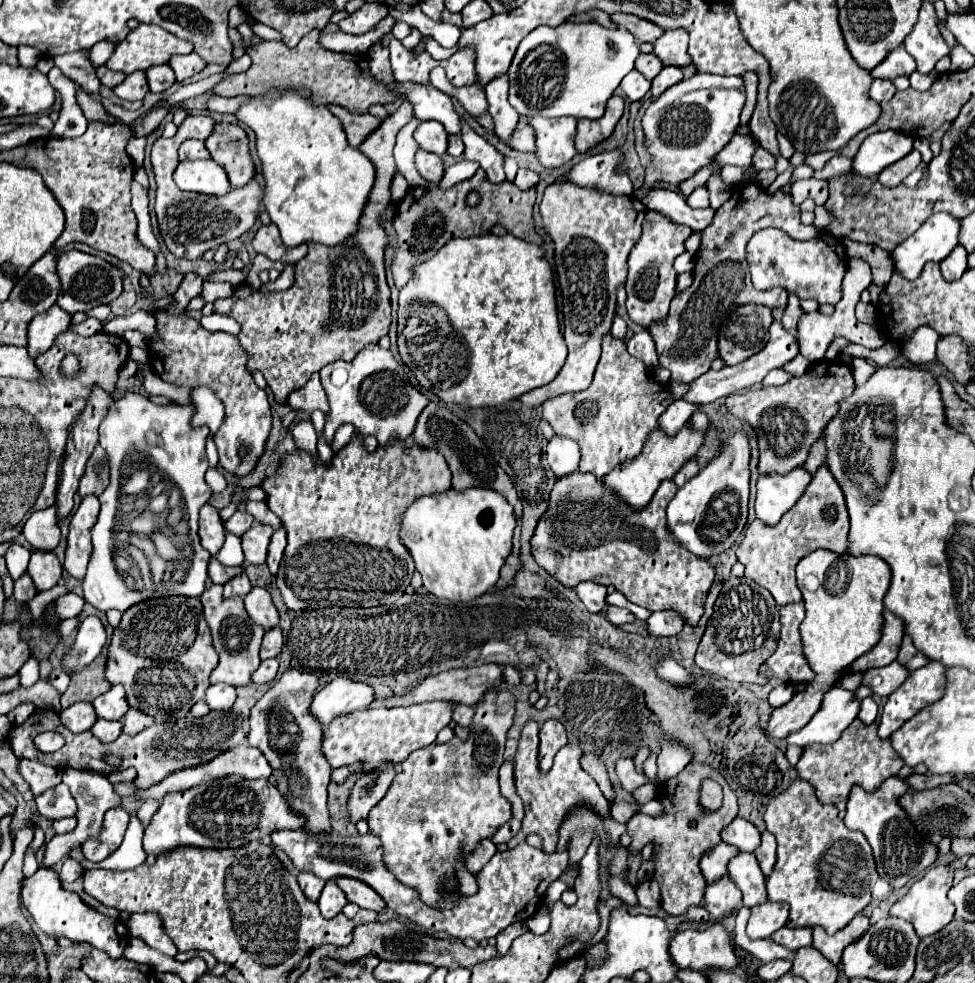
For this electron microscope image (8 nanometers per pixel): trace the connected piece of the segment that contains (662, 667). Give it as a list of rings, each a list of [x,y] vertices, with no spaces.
[[[665,658],[659,662],[659,668],[657,668],[657,674],[663,678],[663,680],[669,680],[673,684],[689,684],[693,680],[693,676],[683,668],[679,666],[673,658]]]

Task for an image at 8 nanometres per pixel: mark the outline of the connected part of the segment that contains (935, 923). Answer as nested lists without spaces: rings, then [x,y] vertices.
[[[931,866],[927,870],[927,874],[921,880],[917,880],[907,890],[907,894],[891,906],[889,916],[911,922],[919,938],[925,938],[925,936],[931,936],[931,934],[943,930],[953,920],[953,914],[955,914],[955,906],[947,898],[949,888],[953,886],[953,874],[955,874],[953,866]]]

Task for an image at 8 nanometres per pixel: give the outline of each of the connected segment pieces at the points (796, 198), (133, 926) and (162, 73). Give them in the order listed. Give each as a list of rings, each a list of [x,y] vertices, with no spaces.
[[[813,178],[797,180],[790,186],[790,196],[791,200],[795,202],[795,206],[799,206],[807,198],[815,198],[817,206],[821,206],[829,198],[829,186],[827,186],[825,180]]]
[[[133,914],[129,918],[129,930],[133,936],[141,938],[143,942],[147,942],[151,948],[155,948],[157,952],[175,958],[177,956],[177,948],[171,942],[171,938],[163,932],[161,920],[155,914]]]
[[[161,64],[147,70],[147,80],[149,80],[149,90],[159,94],[165,92],[175,82],[175,74],[169,64]]]

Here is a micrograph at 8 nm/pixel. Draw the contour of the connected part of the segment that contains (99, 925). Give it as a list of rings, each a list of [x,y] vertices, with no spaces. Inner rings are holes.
[[[39,868],[31,878],[25,878],[23,888],[21,888],[21,898],[23,898],[25,908],[31,912],[33,920],[37,922],[37,926],[47,936],[51,936],[51,938],[63,936],[69,940],[87,942],[87,944],[107,952],[113,958],[123,956],[123,946],[121,946],[121,940],[117,934],[117,920],[87,906],[75,892],[65,890],[59,884],[59,878],[53,868]]]

